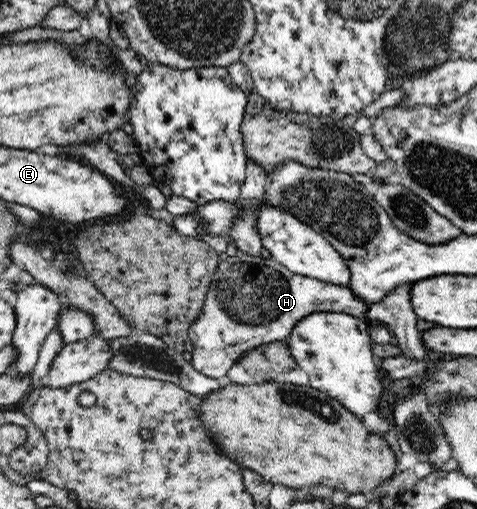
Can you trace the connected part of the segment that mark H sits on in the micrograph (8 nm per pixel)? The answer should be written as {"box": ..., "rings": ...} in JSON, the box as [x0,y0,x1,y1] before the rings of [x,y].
{"box":[189,252,371,379],"rings":[[[238,252],[218,263],[209,281],[203,309],[189,329],[194,345],[193,368],[206,377],[223,379],[247,351],[262,343],[286,339],[305,315],[335,311],[361,318],[371,304],[354,297],[347,287],[293,273],[273,258]]]}

